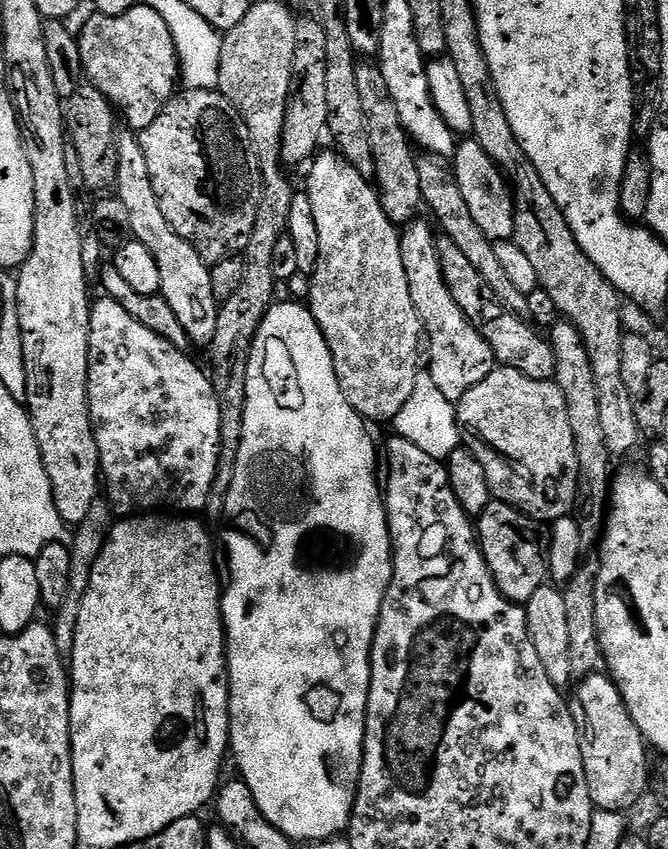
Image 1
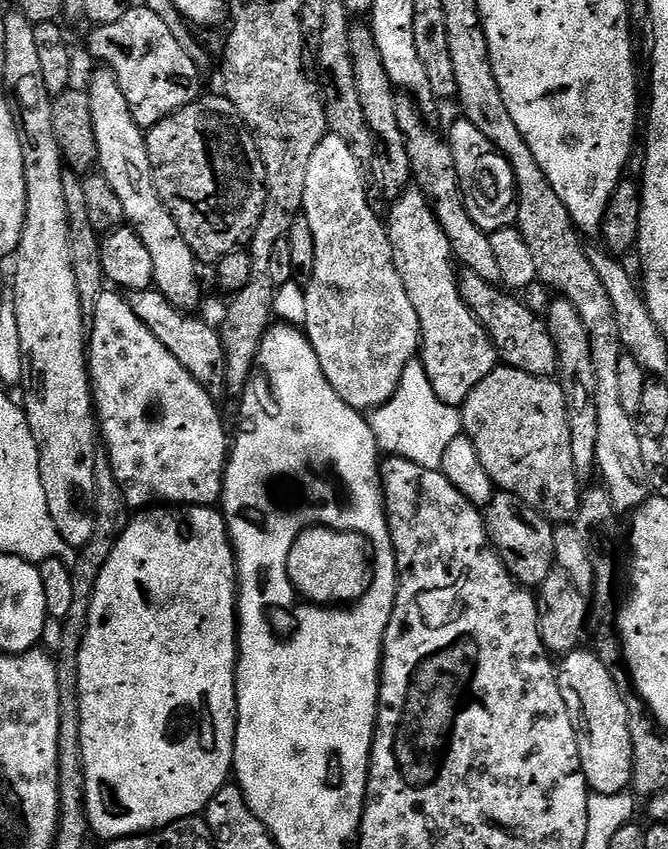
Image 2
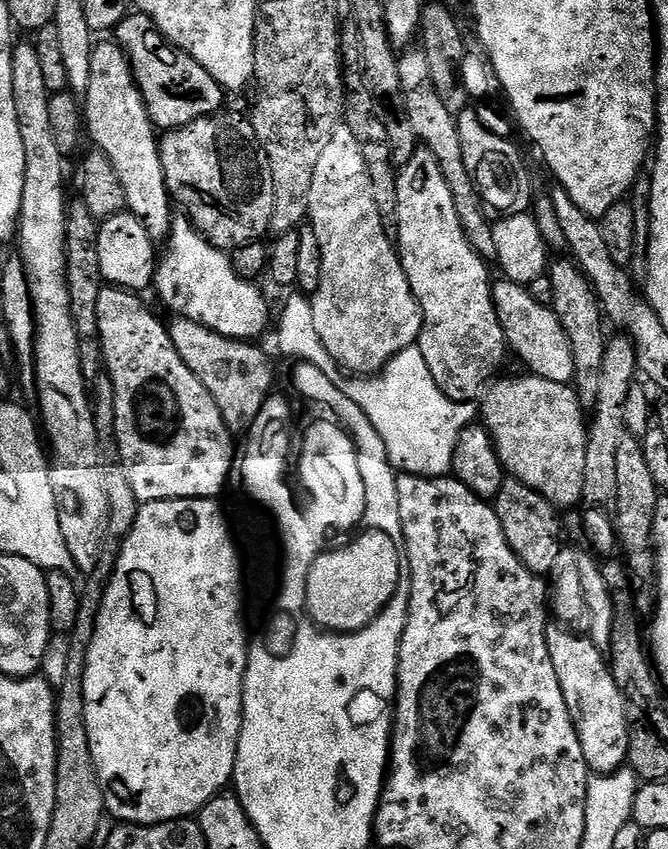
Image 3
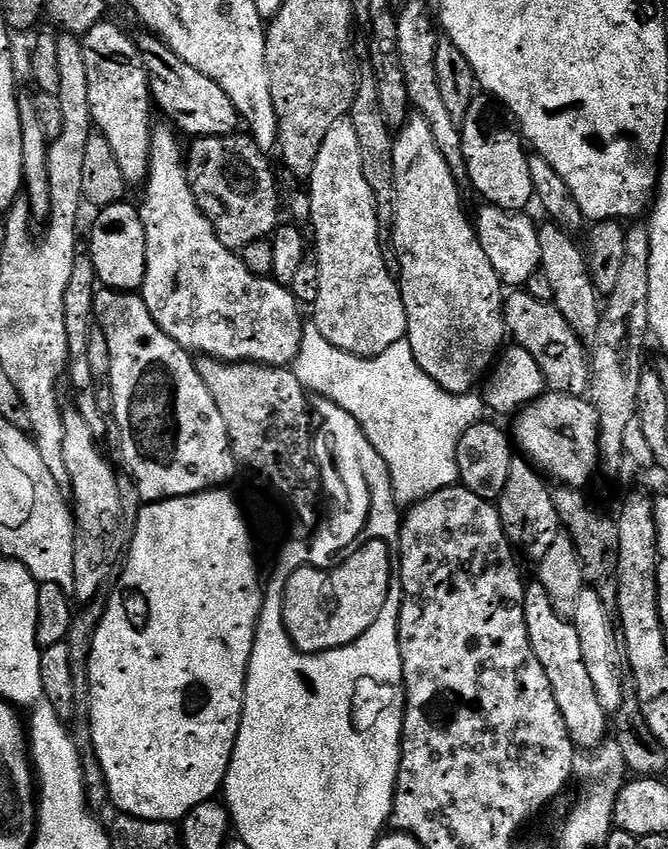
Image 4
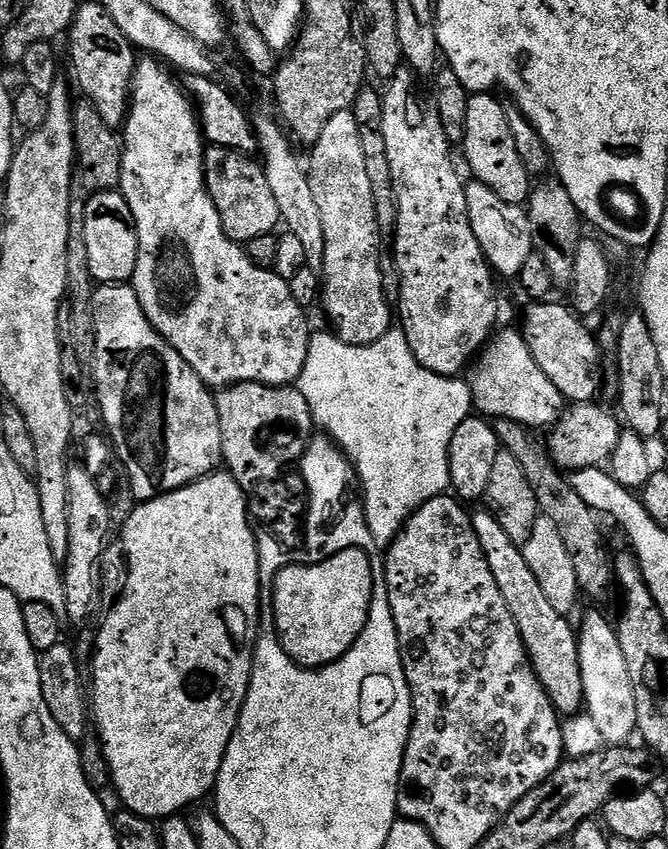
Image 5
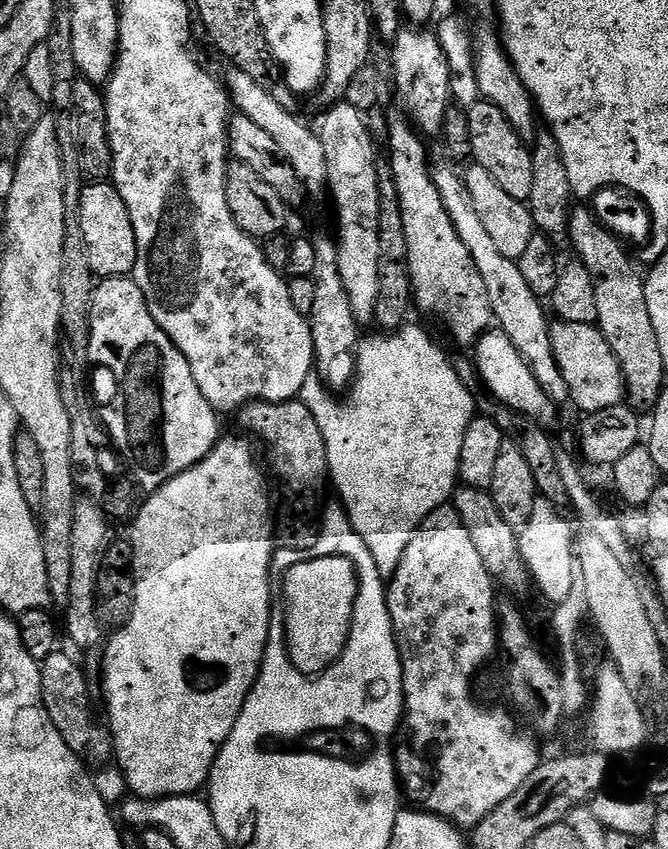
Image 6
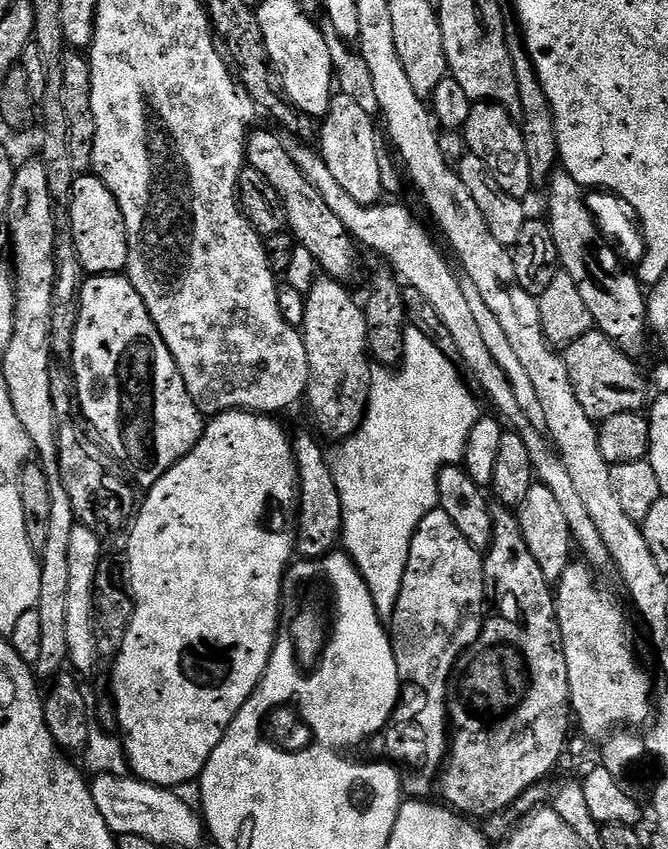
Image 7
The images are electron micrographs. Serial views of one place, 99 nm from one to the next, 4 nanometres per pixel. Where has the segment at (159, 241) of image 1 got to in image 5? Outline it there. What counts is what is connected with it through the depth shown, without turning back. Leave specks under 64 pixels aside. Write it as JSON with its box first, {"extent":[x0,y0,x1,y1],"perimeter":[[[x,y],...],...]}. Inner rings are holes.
{"extent":[67,2,138,129],"perimeter":[[[94,2],[81,3],[76,17],[67,33],[68,56],[72,59],[72,72],[76,75],[75,87],[85,92],[87,99],[102,114],[102,122],[119,129],[128,118],[128,105],[132,90],[132,79],[138,63],[137,49],[118,30],[114,18]]]}

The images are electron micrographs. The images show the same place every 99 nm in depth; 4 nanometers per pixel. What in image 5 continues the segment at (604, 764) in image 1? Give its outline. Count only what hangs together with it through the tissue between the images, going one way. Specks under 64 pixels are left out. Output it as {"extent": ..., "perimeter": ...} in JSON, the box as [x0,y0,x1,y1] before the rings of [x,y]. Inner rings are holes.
{"extent":[471,510,585,717],"perimeter":[[[487,510],[471,513],[474,534],[478,534],[478,542],[482,546],[482,554],[486,554],[486,562],[490,562],[490,574],[494,574],[494,582],[498,582],[498,590],[502,590],[502,598],[506,598],[506,607],[510,609],[510,614],[514,614],[514,622],[518,626],[518,634],[522,634],[524,649],[528,652],[528,657],[532,663],[532,669],[538,674],[550,702],[555,706],[561,717],[577,715],[585,707],[584,691],[582,690],[582,666],[578,662],[578,632],[571,624],[568,616],[558,614],[554,606],[550,606],[550,601],[546,599],[546,594],[542,591],[542,586],[538,583],[538,578],[526,566],[523,547],[514,542],[510,542],[510,537],[506,535],[506,530],[494,518],[494,514]]]}

